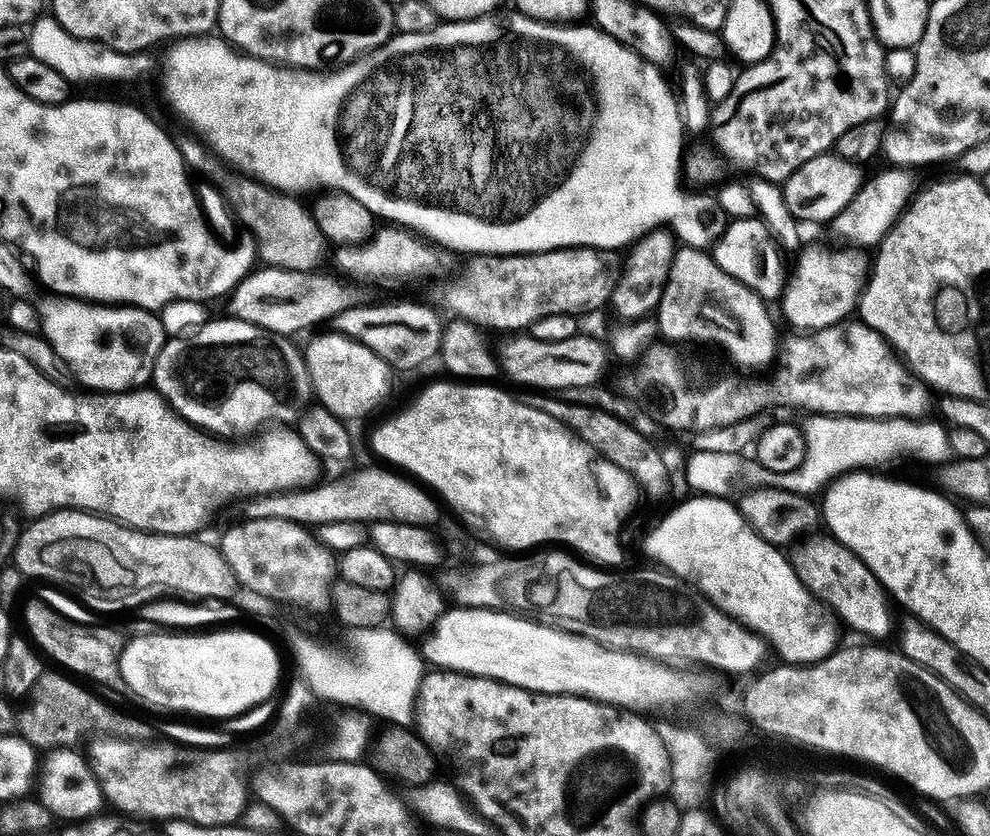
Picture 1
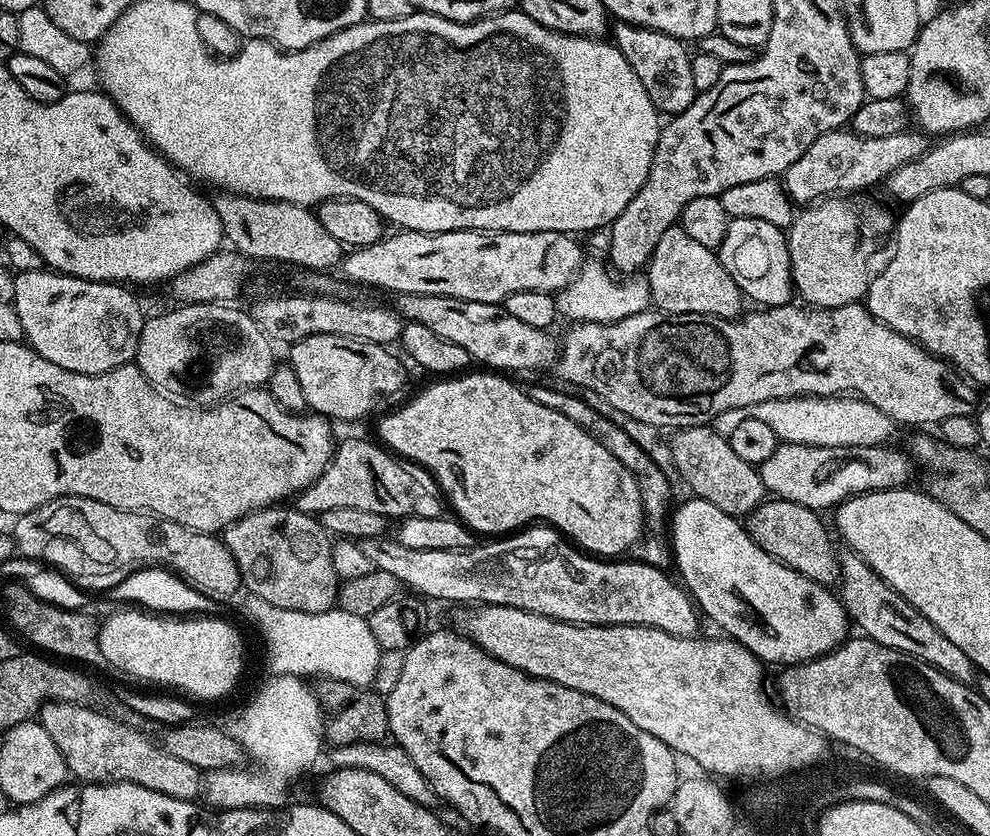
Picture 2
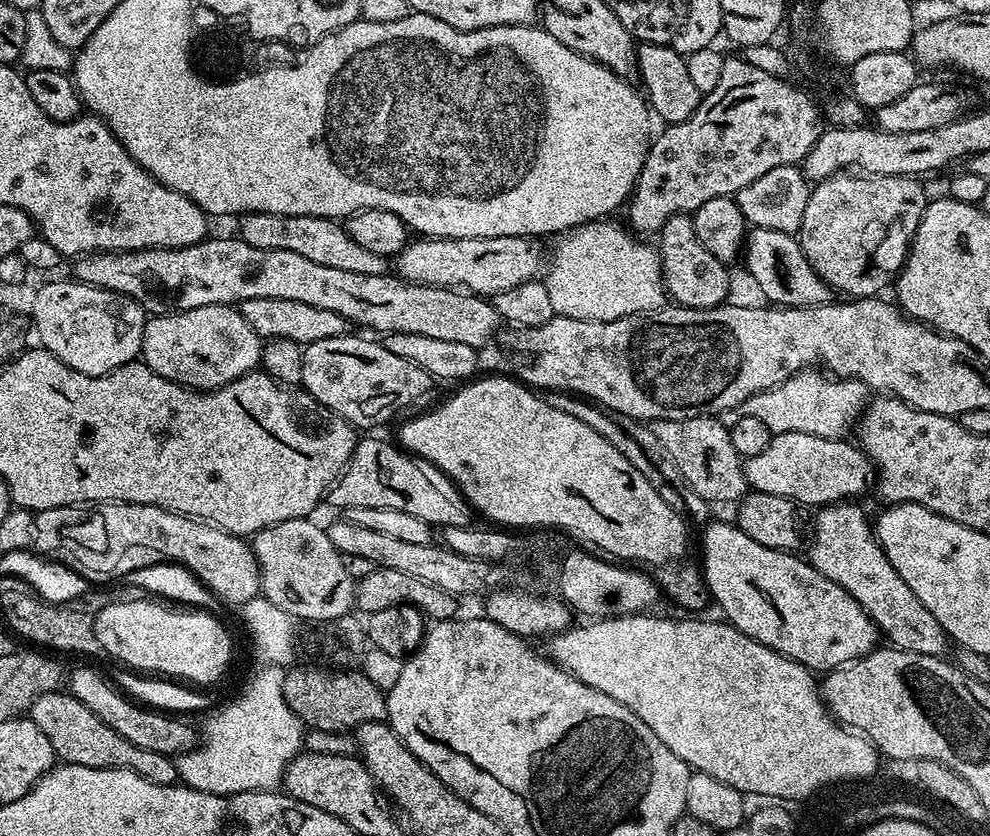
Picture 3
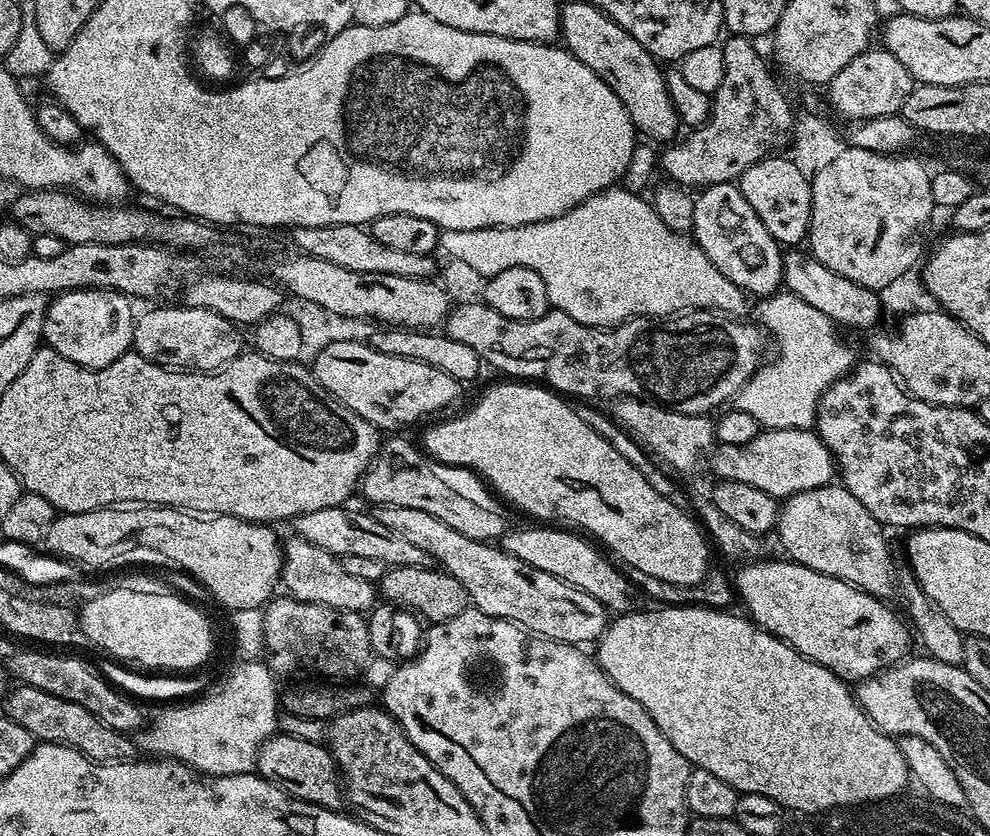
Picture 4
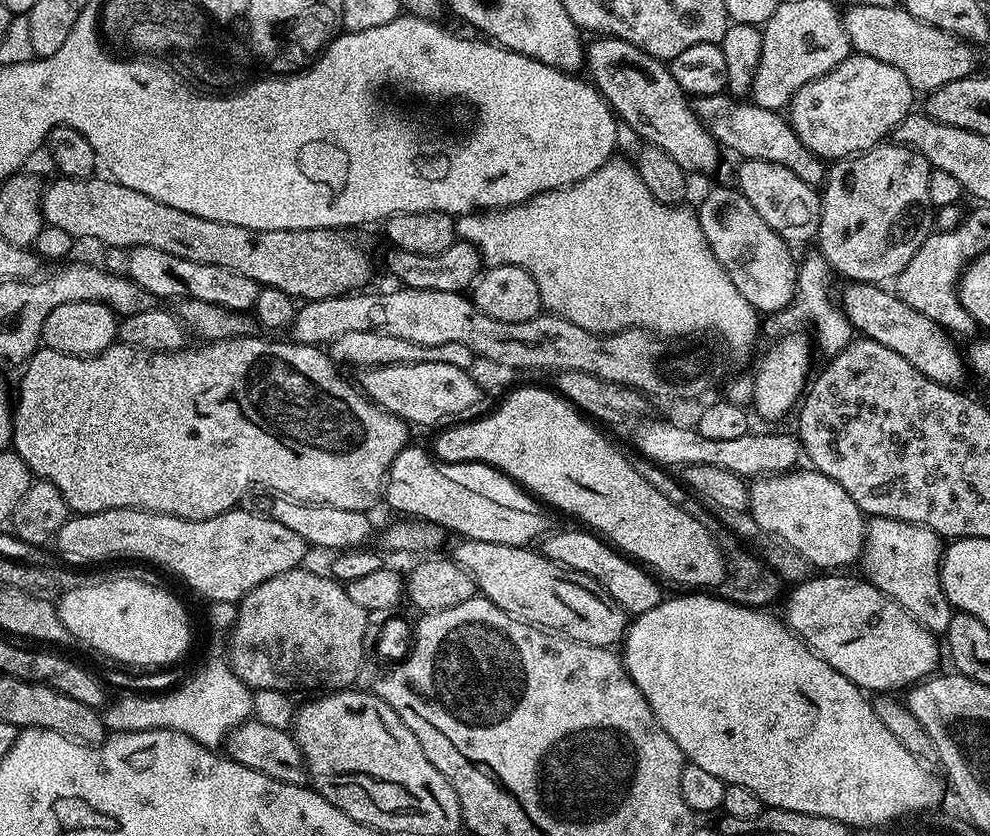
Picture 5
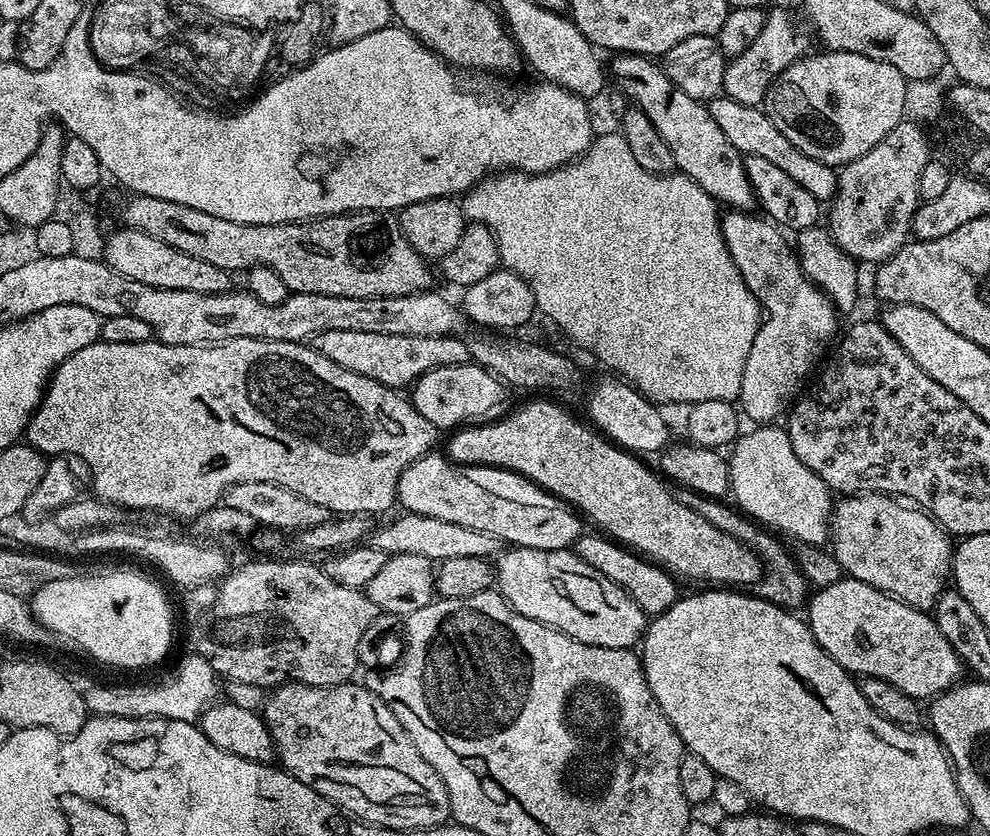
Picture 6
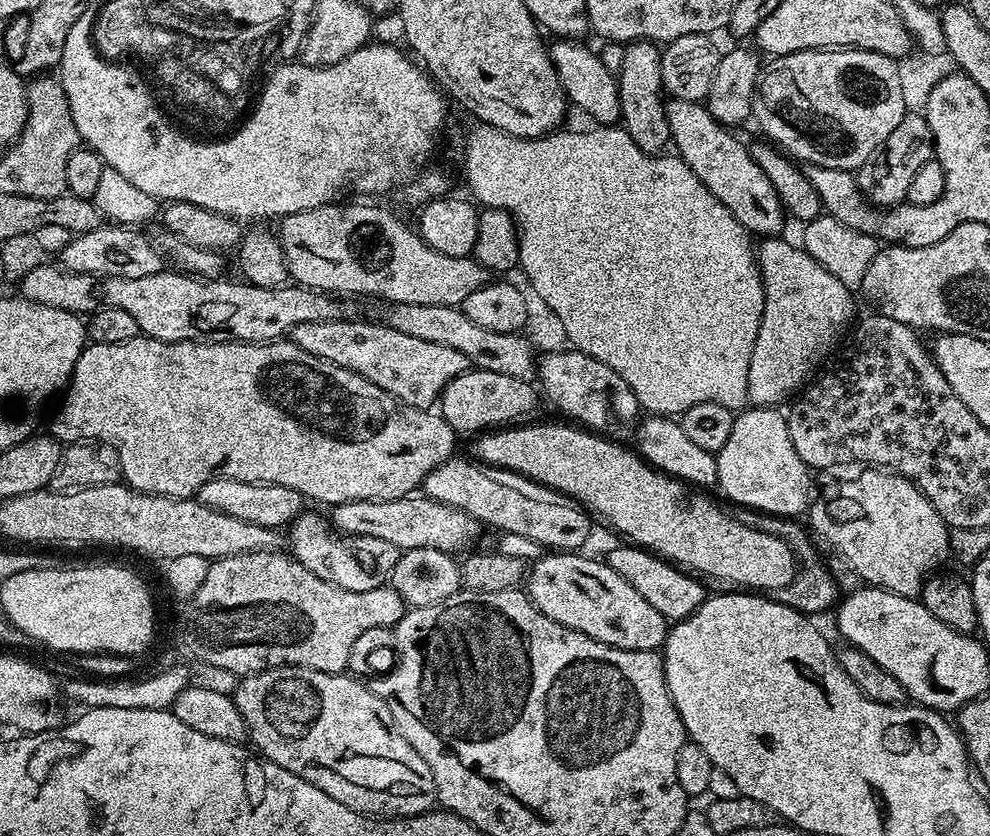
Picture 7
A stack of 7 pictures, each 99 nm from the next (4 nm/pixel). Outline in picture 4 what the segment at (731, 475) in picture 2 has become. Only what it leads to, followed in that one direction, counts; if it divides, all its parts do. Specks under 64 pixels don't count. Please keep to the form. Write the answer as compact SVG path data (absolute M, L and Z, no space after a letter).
M639 396L613 399L610 415L639 448L643 448L649 456L669 469L682 472L694 469L703 457L705 459L713 451L716 444L715 421L711 417L675 412L672 408L664 408L650 400L641 400Z

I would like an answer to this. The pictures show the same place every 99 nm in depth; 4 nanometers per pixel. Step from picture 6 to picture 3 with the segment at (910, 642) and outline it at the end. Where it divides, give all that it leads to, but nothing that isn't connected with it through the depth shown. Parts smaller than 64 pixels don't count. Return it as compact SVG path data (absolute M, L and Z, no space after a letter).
M714 523L704 528L702 571L708 595L724 611L723 619L727 623L816 674L827 674L833 668L843 668L877 647L876 623L864 613L858 602L854 602L854 598L850 598L850 594L846 594L846 590L842 590L842 586L830 582L830 578L822 575L807 559L799 560L796 554L788 550L762 546L746 538L735 523Z

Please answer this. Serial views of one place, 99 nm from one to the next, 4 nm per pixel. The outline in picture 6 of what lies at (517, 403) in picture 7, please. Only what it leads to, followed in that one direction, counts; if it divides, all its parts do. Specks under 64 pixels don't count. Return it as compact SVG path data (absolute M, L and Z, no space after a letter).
M469 362L442 366L430 370L417 378L410 388L410 399L418 414L426 418L426 422L433 424L438 430L456 430L461 426L475 426L487 424L501 419L509 411L509 385L494 372L488 371L482 365Z

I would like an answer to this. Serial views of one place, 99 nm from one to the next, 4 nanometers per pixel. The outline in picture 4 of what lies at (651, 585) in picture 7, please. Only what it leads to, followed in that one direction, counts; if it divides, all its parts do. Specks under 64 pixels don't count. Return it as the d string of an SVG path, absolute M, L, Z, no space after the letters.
M560 526L532 527L536 528L513 527L499 537L499 547L503 548L506 554L518 558L518 562L526 562L526 566L534 566L534 570L554 574L562 578L562 582L572 584L578 590L586 590L586 594L598 598L598 602L602 602L602 606L609 613L627 614L633 611L634 585L628 581L623 571L619 572L615 568L617 565L591 539Z

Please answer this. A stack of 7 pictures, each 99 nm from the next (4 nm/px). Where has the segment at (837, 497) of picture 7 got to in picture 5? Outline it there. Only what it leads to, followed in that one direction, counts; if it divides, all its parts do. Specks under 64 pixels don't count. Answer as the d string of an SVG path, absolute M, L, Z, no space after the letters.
M873 516L864 533L863 575L878 590L898 602L920 625L933 634L947 633L954 611L940 581L942 537L924 524L911 524L885 516Z

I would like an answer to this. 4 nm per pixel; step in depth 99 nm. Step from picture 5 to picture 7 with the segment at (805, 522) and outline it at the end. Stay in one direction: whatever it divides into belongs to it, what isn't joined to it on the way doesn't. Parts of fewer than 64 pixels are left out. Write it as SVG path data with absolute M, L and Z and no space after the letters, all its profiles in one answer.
M748 406L743 409L733 419L732 429L730 430L730 438L726 438L726 446L722 446L720 452L715 453L716 457L716 484L721 488L730 499L733 500L733 505L743 506L745 508L755 508L756 511L765 513L769 516L783 516L785 518L796 518L801 514L799 512L807 513L810 508L810 501L814 496L814 487L812 488L812 480L810 469L808 465L802 462L802 458L798 458L798 454L794 450L794 442L790 442L790 430L788 429L788 418L783 411L777 410L775 407L761 408L759 406Z

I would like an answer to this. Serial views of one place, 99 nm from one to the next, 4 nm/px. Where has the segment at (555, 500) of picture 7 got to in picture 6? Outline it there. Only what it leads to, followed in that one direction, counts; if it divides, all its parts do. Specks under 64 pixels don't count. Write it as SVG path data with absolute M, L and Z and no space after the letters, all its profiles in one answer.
M447 455L418 458L402 474L396 499L405 513L441 519L497 536L505 545L534 550L568 550L582 535L582 516L571 504L506 468L457 464Z

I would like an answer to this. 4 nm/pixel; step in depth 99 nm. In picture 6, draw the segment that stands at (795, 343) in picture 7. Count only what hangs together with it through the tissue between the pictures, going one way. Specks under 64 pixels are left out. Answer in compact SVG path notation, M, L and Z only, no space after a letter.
M748 210L725 211L720 218L720 229L722 238L726 242L726 250L730 250L730 258L734 258L734 266L738 266L738 274L742 274L746 286L759 302L764 315L758 334L754 334L754 346L750 346L750 354L746 357L746 370L742 370L742 390L738 401L739 411L747 419L749 416L753 420L751 422L753 425L763 426L775 421L777 419L775 416L783 417L789 411L790 405L801 395L805 387L804 379L808 375L809 377L813 375L812 367L816 363L819 365L825 359L830 345L838 336L838 331L836 332L838 310L827 294L808 279L789 237L787 240L784 237L787 235L763 215L752 215L756 214Z

